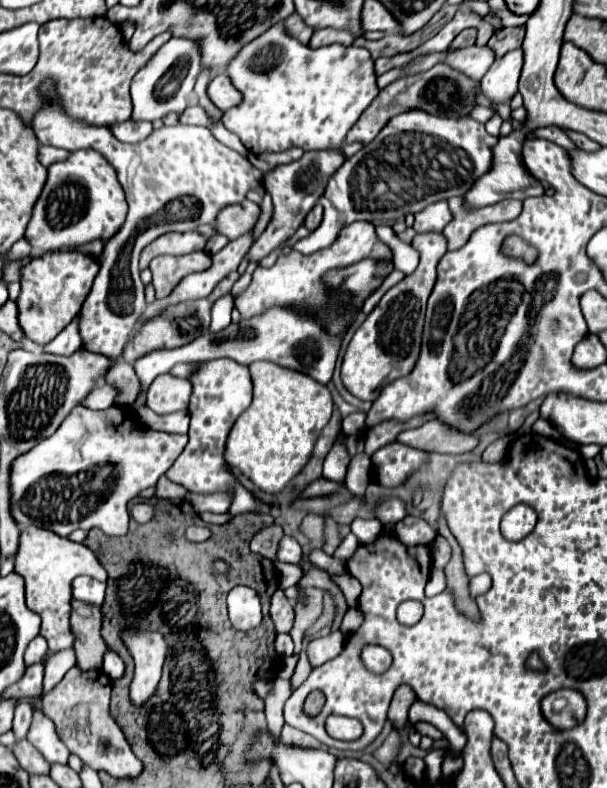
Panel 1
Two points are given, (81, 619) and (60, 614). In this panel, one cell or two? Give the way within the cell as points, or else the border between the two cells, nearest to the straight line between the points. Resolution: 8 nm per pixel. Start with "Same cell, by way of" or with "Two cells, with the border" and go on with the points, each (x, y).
Two cells, with the border (73, 599), (71, 603), (70, 616), (70, 626), (73, 630), (74, 635), (73, 649)

